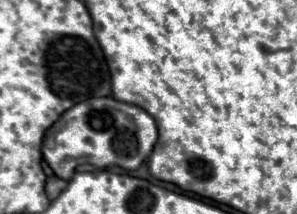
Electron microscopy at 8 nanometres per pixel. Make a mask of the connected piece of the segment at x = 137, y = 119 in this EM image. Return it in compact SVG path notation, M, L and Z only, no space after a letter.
M92 97L62 113L62 117L46 131L42 155L58 177L70 181L76 165L82 163L90 163L98 169L118 165L126 171L134 171L148 159L156 139L156 123L144 109L112 97Z

